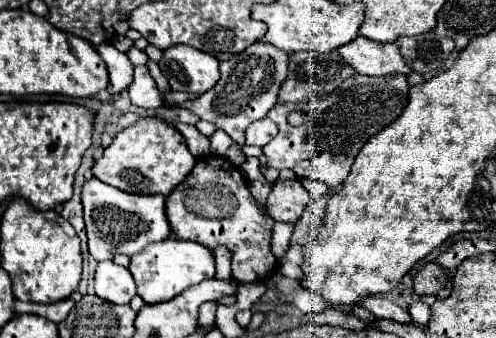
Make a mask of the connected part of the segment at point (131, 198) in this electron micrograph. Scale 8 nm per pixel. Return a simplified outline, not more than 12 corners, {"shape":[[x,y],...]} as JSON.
{"shape":[[83,185],[89,253],[135,255],[171,237],[161,195]]}

